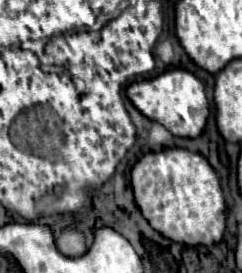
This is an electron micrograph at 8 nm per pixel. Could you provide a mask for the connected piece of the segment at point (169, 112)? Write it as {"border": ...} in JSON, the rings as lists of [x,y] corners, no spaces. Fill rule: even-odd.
{"border":[[[169,69],[153,79],[133,81],[127,87],[131,103],[151,121],[167,127],[175,137],[199,137],[209,117],[209,103],[201,81],[185,69]]]}

